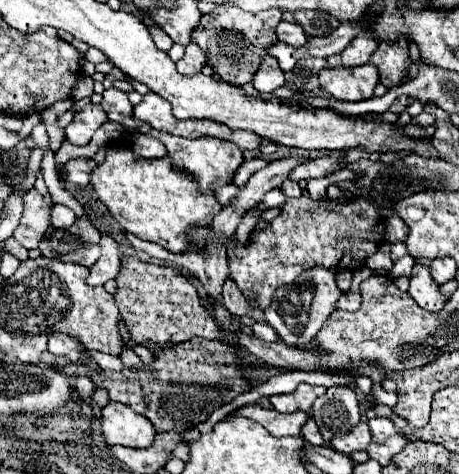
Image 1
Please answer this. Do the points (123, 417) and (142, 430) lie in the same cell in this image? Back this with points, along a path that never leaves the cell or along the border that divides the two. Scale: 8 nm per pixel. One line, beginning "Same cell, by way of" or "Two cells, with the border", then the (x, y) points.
Same cell, by way of (135, 423)

